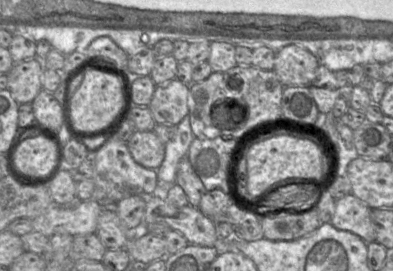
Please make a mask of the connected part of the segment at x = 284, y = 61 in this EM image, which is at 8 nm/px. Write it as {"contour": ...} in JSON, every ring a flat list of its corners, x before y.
{"contour":[[288,46,276,53,274,72,284,87,310,87,318,67,309,51]]}

